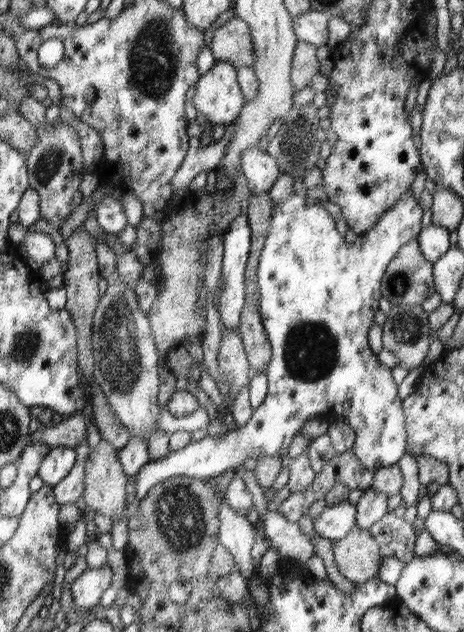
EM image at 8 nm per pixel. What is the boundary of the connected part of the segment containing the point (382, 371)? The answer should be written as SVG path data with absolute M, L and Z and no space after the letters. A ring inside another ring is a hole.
M293 189L292 196L288 200L284 200L280 204L275 204L273 209L273 217L271 218L270 233L267 235L267 241L263 245L263 253L259 257L258 265L258 282L259 282L259 312L263 318L263 326L266 328L267 339L271 343L271 362L266 367L266 376L268 379L268 395L266 395L265 401L261 407L251 412L251 414L243 420L244 427L234 430L228 430L225 436L215 437L212 434L200 438L198 441L192 440L186 447L177 449L164 454L160 459L152 459L146 465L142 466L140 472L133 477L135 483L134 497L144 499L151 490L160 483L176 478L177 476L187 476L194 479L209 479L216 478L224 473L228 472L233 467L243 463L245 459L258 459L259 457L272 457L286 455L288 453L288 447L292 443L292 437L296 437L300 433L300 429L306 425L308 419L312 417L320 417L320 415L328 415L330 421L336 421L336 417L342 417L342 421L346 421L346 425L350 425L354 430L355 442L352 446L352 451L357 455L357 458L371 470L378 470L383 467L388 467L394 464L398 464L398 459L402 458L402 455L406 454L406 429L404 427L404 413L402 413L403 404L398 399L398 385L392 377L392 369L383 365L382 361L378 361L376 353L370 351L368 347L368 331L372 327L372 321L374 321L374 315L378 313L378 299L382 297L382 281L384 274L387 273L387 267L391 263L392 259L399 253L400 248L406 245L409 241L412 241L421 232L423 225L421 224L421 217L423 216L423 210L418 204L418 199L415 200L412 193L403 195L403 199L397 205L393 205L391 209L383 215L375 223L373 229L369 229L366 233L361 233L360 240L355 244L348 245L344 241L344 237L336 230L336 223L332 218L332 215L326 210L326 207L317 199L312 197L305 197L296 194Z

